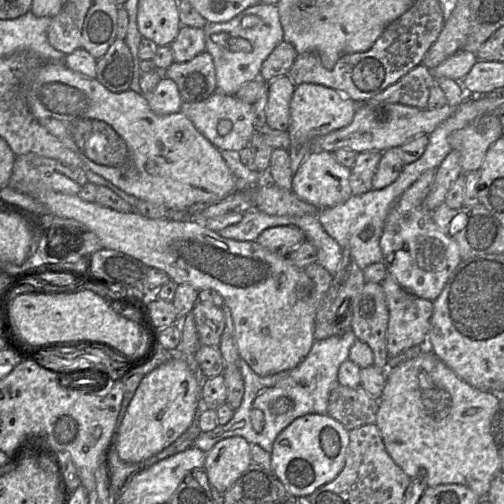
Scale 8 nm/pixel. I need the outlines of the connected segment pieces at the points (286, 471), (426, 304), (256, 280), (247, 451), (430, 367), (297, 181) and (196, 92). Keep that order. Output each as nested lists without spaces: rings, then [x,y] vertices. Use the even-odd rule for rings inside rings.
[[[306,414],[295,419],[275,439],[271,452],[271,468],[287,491],[295,496],[309,497],[317,488],[334,480],[345,465],[349,431],[328,415]]]
[[[387,273],[380,283],[384,289],[389,309],[387,329],[388,359],[417,345],[426,345],[433,314],[433,302],[420,298],[402,288],[392,274]]]
[[[49,192],[34,198],[51,213],[74,219],[85,225],[100,240],[102,247],[123,252],[145,265],[168,274],[177,285],[189,284],[197,290],[214,289],[230,308],[234,322],[238,353],[251,369],[261,377],[267,377],[297,367],[310,352],[315,341],[317,309],[312,297],[312,282],[304,269],[297,268],[288,256],[278,255],[257,241],[237,241],[224,238],[205,227],[200,220],[174,221],[169,218],[149,219],[136,211],[123,213],[88,202],[78,195]]]
[[[241,436],[225,438],[206,453],[205,471],[216,492],[226,492],[252,463],[250,444]]]
[[[426,349],[417,357],[388,368],[386,384],[377,401],[375,425],[386,452],[411,480],[420,480],[427,488],[460,484],[484,499],[492,479],[501,471],[500,457],[491,435],[491,421],[498,408],[499,395],[473,388]]]
[[[312,151],[293,176],[292,192],[320,210],[332,208],[344,204],[352,196],[350,175],[351,169],[340,164],[333,153]]]
[[[207,51],[190,61],[174,62],[162,72],[177,84],[183,102],[203,101],[217,90],[213,58]]]

